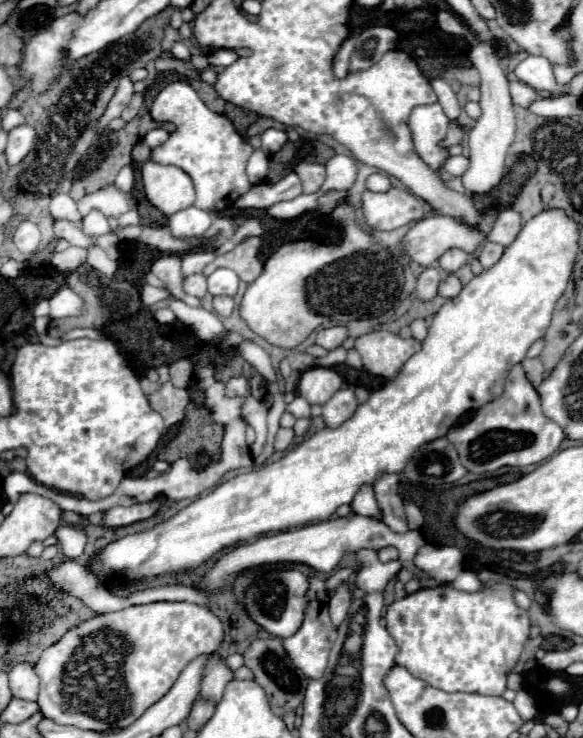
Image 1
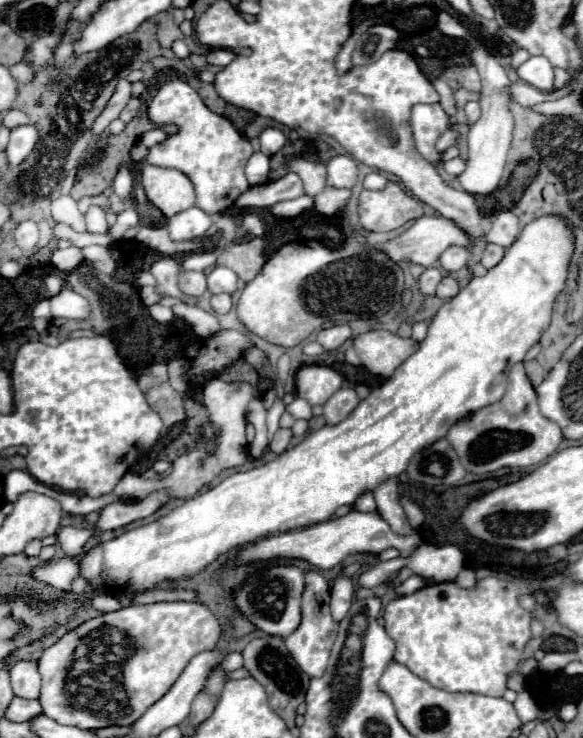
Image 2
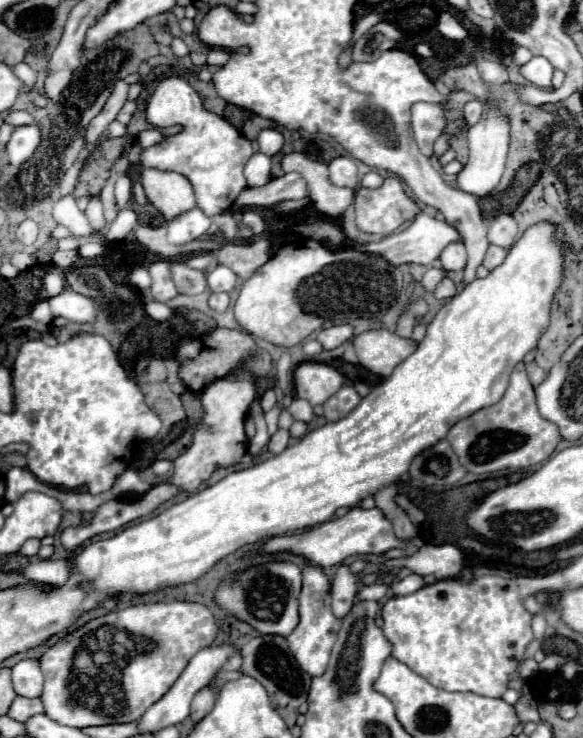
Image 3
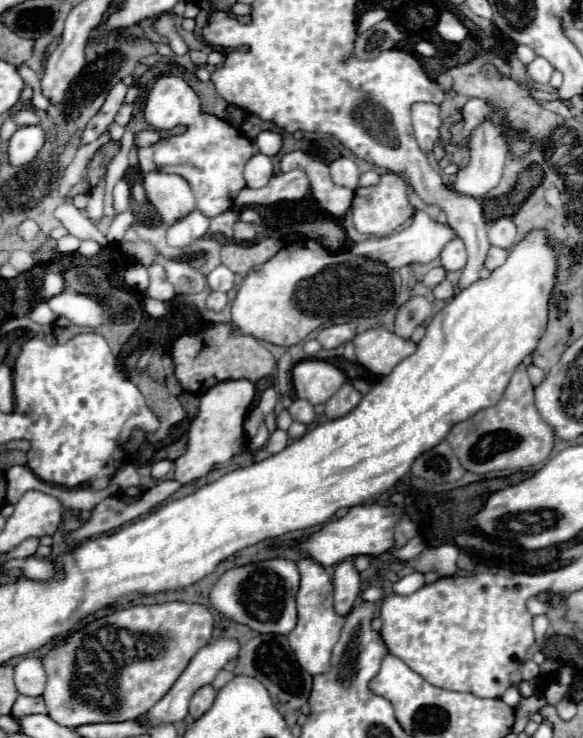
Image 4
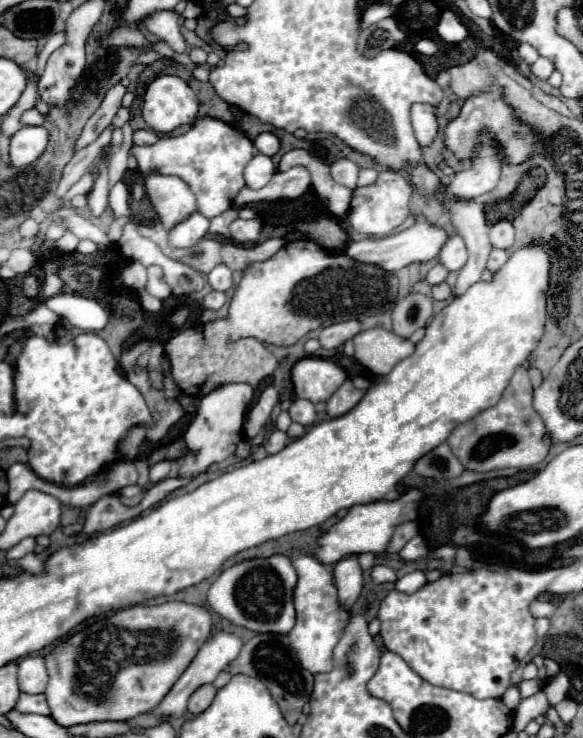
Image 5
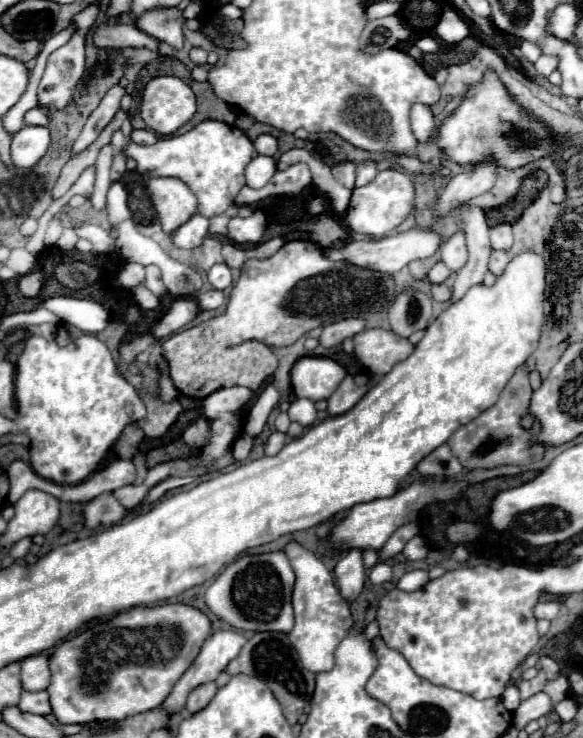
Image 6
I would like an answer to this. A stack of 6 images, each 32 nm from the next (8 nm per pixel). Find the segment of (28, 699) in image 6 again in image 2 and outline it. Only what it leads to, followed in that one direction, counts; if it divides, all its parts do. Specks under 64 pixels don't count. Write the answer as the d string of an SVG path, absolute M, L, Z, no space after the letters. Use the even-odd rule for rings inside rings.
M14 698L8 706L8 712L4 714L12 722L28 722L30 718L42 714L42 706L38 700L26 700L26 698Z

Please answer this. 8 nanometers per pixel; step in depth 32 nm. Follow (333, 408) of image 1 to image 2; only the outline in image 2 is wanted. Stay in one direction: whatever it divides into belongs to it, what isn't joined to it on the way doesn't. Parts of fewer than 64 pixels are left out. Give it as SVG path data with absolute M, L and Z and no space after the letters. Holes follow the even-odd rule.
M340 388L326 404L324 404L324 418L328 424L336 424L336 420L344 420L352 408L360 404L360 398L352 388Z

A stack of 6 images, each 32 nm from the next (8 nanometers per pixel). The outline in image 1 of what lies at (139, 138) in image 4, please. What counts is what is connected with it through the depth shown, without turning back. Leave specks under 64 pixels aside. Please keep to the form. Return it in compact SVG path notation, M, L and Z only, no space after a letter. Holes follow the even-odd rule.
M156 128L156 130L150 130L144 138L142 138L142 142L144 144L148 144L150 148L156 148L156 146L160 146L160 144L164 144L164 140L168 140L168 132L166 130L162 130L162 128Z

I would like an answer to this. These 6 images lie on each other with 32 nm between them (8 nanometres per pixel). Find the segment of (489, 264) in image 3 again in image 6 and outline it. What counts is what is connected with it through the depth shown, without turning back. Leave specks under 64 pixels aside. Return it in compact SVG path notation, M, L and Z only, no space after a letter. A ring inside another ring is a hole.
M492 252L492 256L490 256L490 272L496 274L496 276L500 276L504 272L504 268L506 268L508 262L510 262L508 252Z

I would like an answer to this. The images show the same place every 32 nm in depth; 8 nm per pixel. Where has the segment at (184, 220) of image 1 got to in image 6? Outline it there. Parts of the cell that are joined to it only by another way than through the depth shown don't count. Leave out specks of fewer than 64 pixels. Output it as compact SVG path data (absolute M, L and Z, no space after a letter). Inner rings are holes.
M196 214L188 224L182 224L170 238L178 248L198 248L208 236L208 218Z

